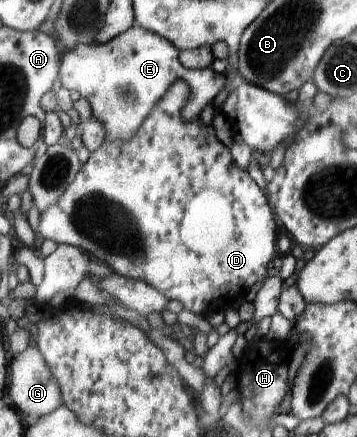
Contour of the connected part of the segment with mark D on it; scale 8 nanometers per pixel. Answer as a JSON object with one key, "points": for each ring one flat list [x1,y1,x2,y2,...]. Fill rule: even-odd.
{"points":[[180,81,168,91,168,94,159,103,143,128,134,139,127,143,114,144,106,141,105,145,94,154,85,156,84,165,76,180,65,192,61,201,40,216,40,225,36,231,38,240,52,239,58,243,66,243,77,246,85,251,94,260,108,264,120,275,136,280,145,280,148,284,163,292,168,300,180,300,186,306,186,310,192,311,203,317,214,312,226,312,228,309,238,306,242,298,248,298,251,286,266,280,272,271,268,268,268,262,276,256,276,222,274,214,266,202,264,192,256,186,256,182,246,174,244,170,232,160,232,148,225,146,218,138,216,128,213,125,204,126,198,121,184,120,184,106,192,100,192,87,186,81]]}

